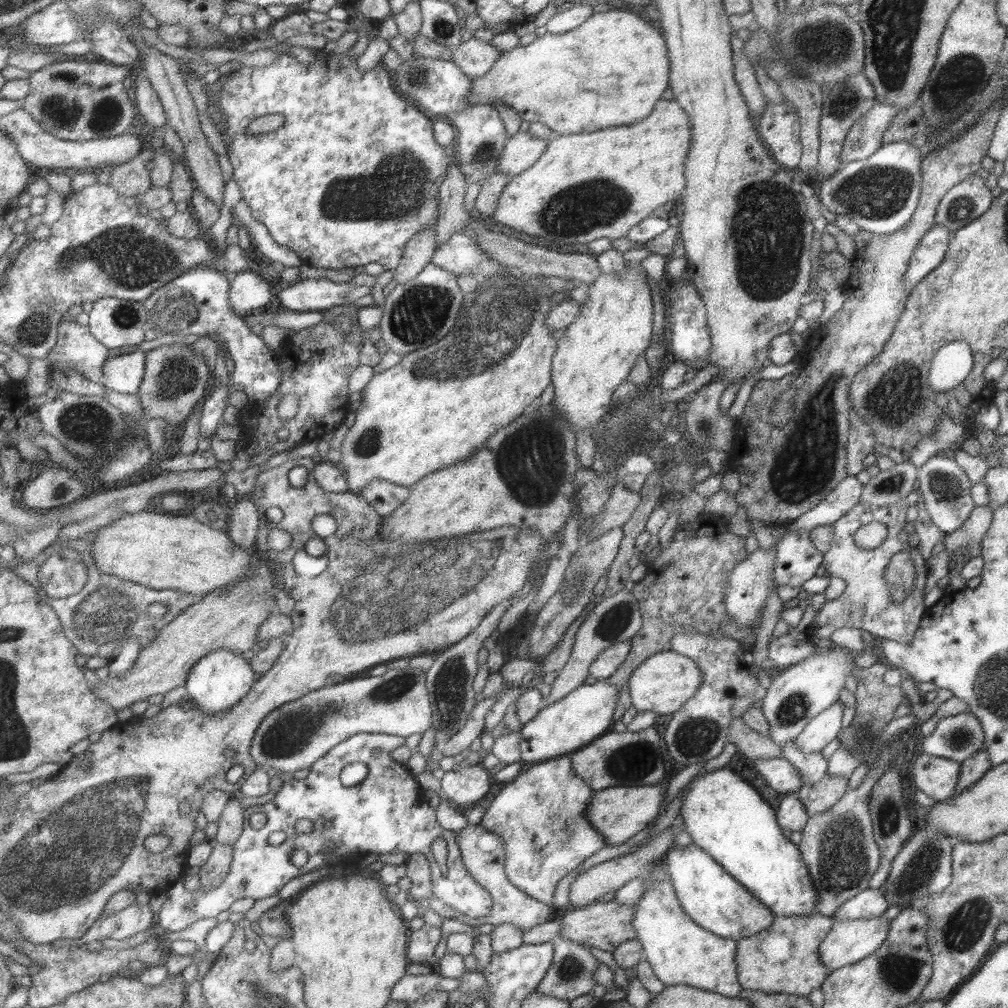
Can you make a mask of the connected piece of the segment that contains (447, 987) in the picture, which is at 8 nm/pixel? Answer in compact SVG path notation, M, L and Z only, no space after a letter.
M437 971L427 974L411 976L405 973L392 986L389 993L389 1002L397 1001L405 1005L413 1005L419 998L425 996L430 990L444 990L445 992L455 990L459 986L458 978L445 978Z

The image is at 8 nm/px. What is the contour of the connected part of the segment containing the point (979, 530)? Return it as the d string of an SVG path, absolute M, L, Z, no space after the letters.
M974 505L969 517L959 526L957 530L947 533L941 538L944 550L953 553L953 560L948 564L948 570L955 565L955 555L964 548L977 546L982 541L983 535L987 533L991 525L992 511L988 505Z

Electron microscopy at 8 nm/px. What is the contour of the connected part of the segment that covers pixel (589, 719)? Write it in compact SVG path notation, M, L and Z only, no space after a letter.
M602 679L593 684L582 684L568 692L563 699L541 707L537 714L518 730L520 760L523 763L539 763L557 756L569 755L587 746L611 729L614 722L611 715L616 700L617 690Z

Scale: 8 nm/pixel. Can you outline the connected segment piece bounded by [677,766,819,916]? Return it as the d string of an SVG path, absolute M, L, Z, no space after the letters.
M724 766L709 772L704 772L703 774L694 775L682 788L681 805L677 818L682 821L684 831L691 837L692 843L711 856L711 859L713 859L716 864L719 864L723 868L723 871L727 872L732 878L735 878L735 880L737 880L747 892L751 892L751 895L756 900L759 900L763 906L767 906L773 915L813 915L815 914L815 904L817 904L817 900L819 900L817 899L817 892L813 889L813 883L811 883L811 879L809 879L809 873L807 873L807 868L805 868L806 865L798 849L798 845L791 843L787 837L783 837L781 834L782 828L777 824L775 816L776 814L773 812L773 808L771 808L767 802L763 802L763 798L757 794L755 788L751 788L739 774L735 774L735 772Z

